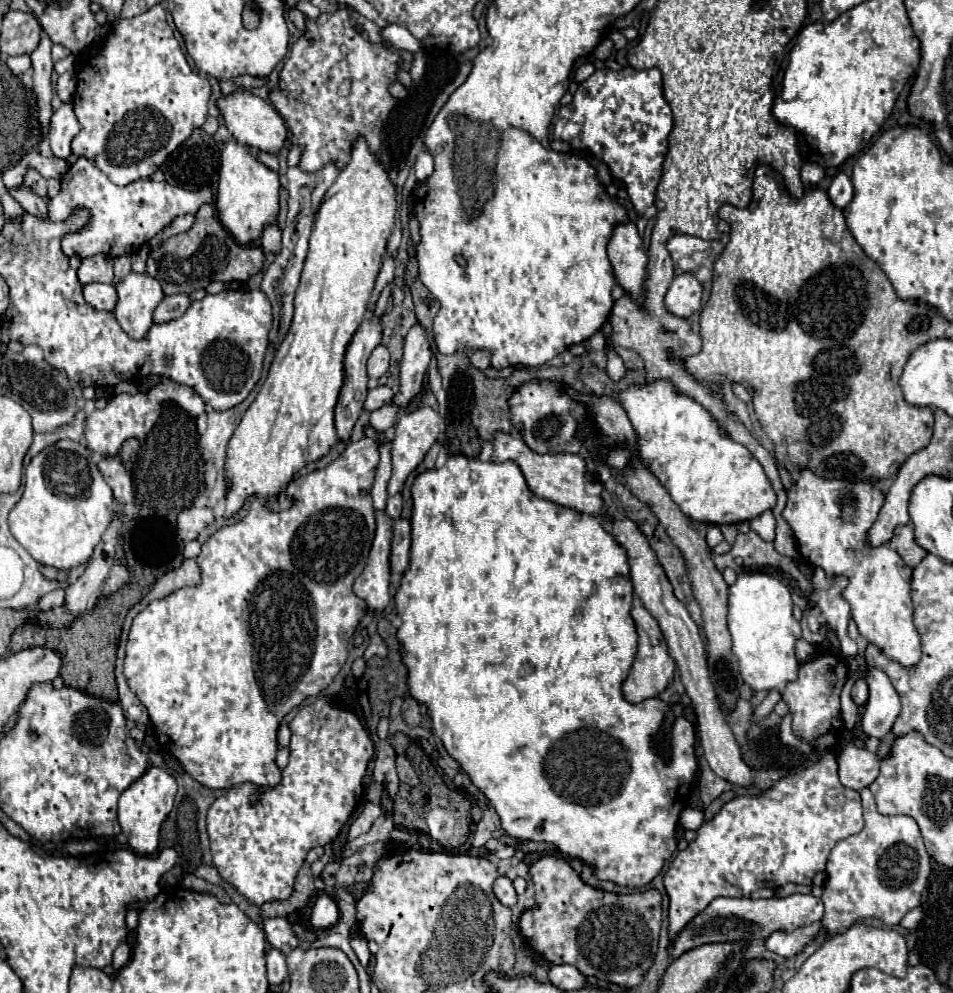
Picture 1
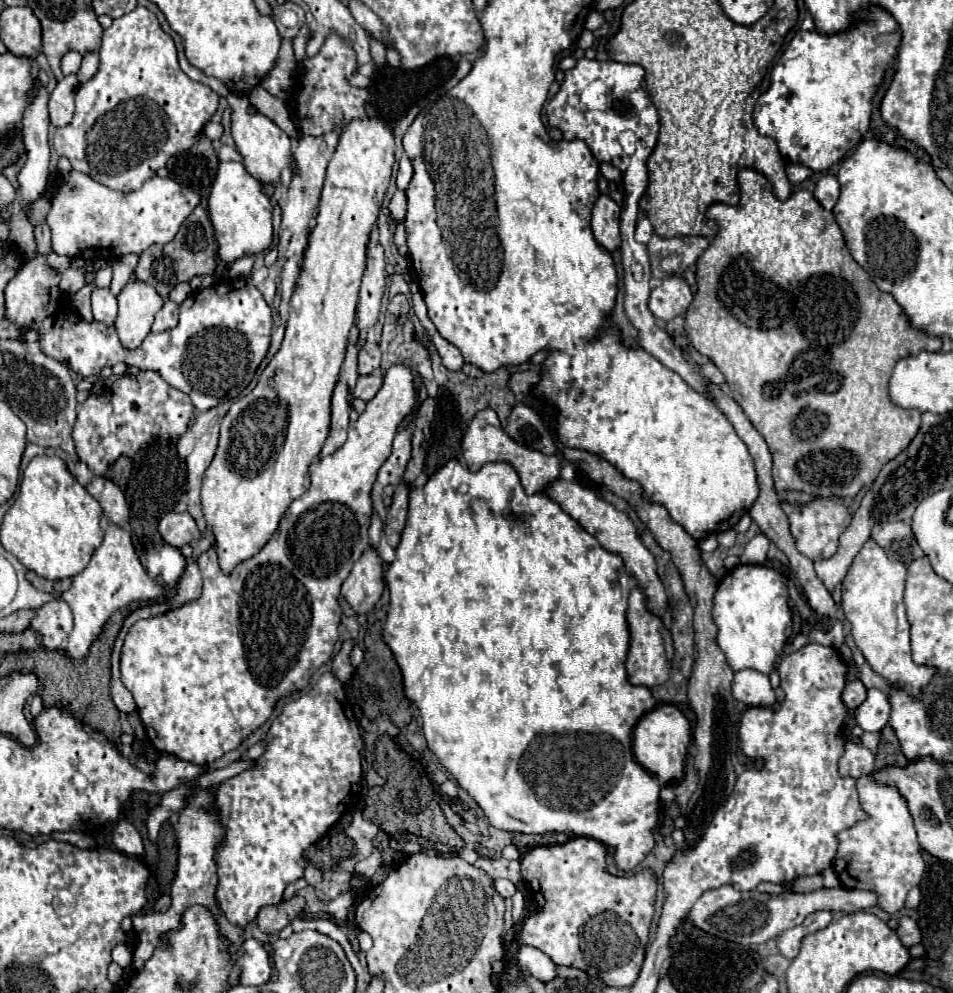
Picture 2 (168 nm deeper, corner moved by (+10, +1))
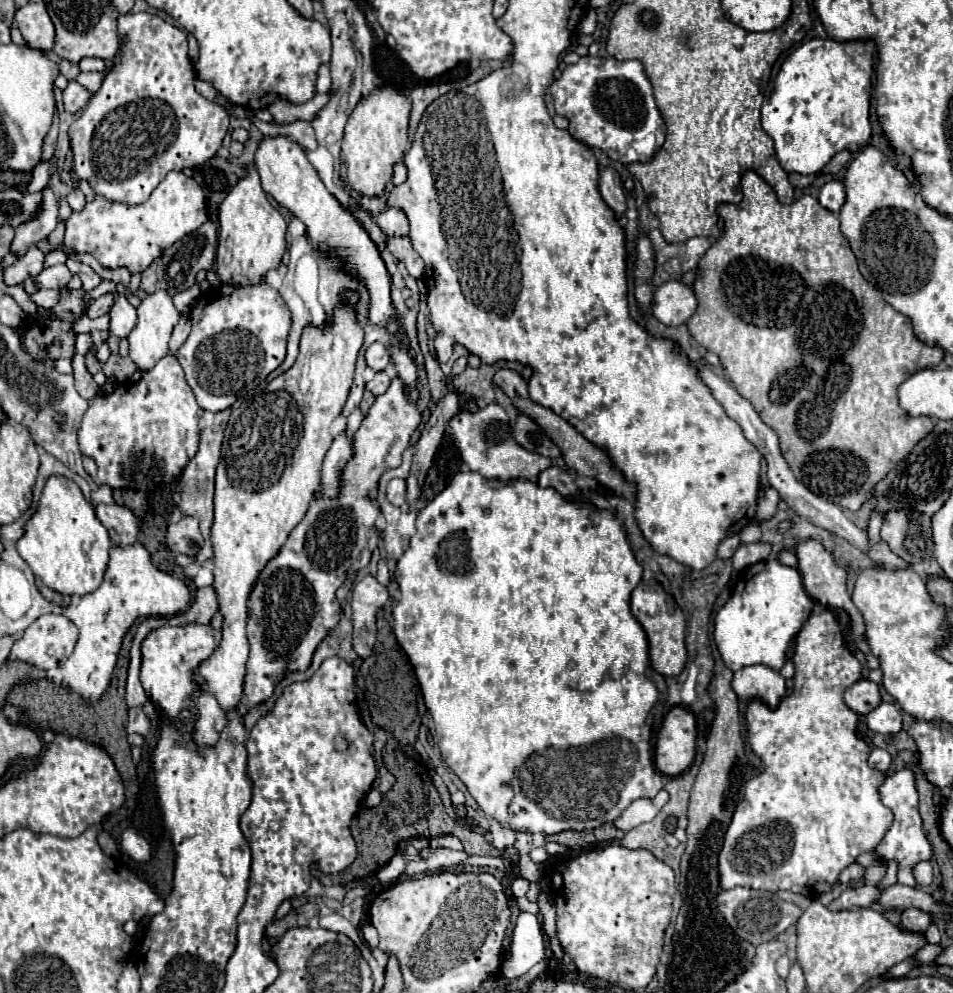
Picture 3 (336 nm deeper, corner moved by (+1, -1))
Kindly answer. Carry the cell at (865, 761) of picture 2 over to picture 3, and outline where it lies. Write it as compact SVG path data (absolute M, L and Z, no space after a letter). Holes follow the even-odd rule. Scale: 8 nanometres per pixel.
M874 748L872 754L870 754L870 758L868 758L870 766L876 768L876 770L880 770L880 772L886 772L886 770L888 770L890 760L892 760L890 754L888 754L886 750L882 750L882 748Z

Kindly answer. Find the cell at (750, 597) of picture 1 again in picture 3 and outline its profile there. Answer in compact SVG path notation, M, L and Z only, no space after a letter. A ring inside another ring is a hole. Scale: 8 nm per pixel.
M762 560L740 572L730 600L716 614L716 646L730 670L764 664L780 670L786 662L788 642L798 634L814 608L814 600L802 586L802 576L778 560Z

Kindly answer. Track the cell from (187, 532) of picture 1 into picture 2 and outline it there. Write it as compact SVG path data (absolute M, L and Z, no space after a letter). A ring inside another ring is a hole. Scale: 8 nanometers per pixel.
M189 512L165 514L163 520L159 522L159 532L161 532L163 540L175 548L191 544L193 540L197 540L201 536L199 528L197 528L197 524Z

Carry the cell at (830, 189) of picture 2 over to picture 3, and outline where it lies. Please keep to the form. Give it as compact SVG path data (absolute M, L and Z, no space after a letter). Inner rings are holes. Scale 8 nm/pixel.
M830 180L824 184L824 188L820 190L820 196L818 196L820 204L830 210L832 214L838 214L844 200L846 200L846 194L844 194L844 184L838 182L838 180Z

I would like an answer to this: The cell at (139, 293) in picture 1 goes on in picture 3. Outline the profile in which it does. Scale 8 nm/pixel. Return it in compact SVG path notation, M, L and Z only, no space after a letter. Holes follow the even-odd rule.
M158 290L150 296L144 296L140 308L138 308L138 324L136 328L130 332L128 342L130 342L130 358L134 360L134 364L140 370L150 370L158 360L162 360L168 354L168 342L170 342L170 334L174 330L174 326L178 324L180 314L172 304L172 298L164 292Z

